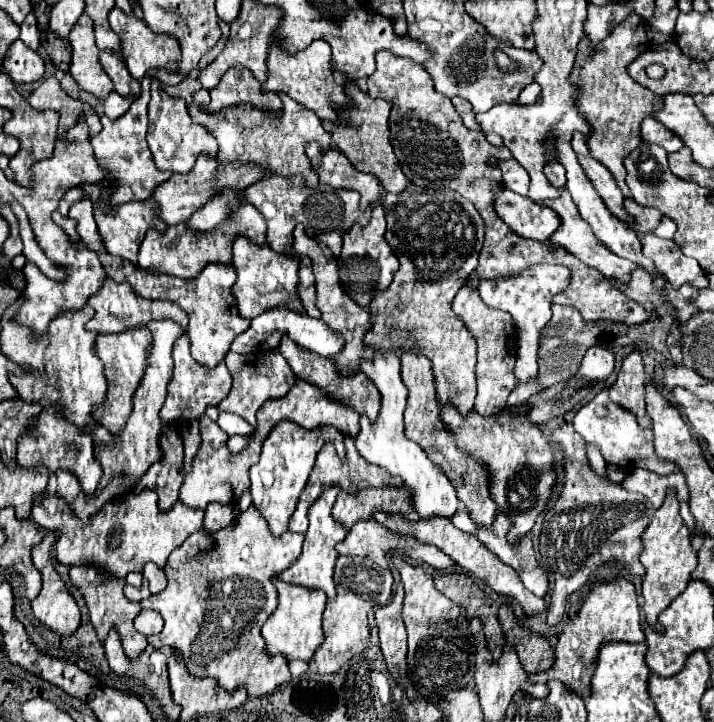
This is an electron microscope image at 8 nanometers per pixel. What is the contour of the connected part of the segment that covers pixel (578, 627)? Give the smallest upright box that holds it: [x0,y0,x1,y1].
[530,578,644,698]

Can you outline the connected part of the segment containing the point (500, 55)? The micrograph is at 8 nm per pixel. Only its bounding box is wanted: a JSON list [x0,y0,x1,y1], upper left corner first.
[494,50,518,72]

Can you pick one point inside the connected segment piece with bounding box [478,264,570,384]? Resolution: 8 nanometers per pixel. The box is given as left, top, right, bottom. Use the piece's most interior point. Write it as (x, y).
(527, 297)

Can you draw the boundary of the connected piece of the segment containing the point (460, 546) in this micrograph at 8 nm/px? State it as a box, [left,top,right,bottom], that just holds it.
[374,512,548,618]

